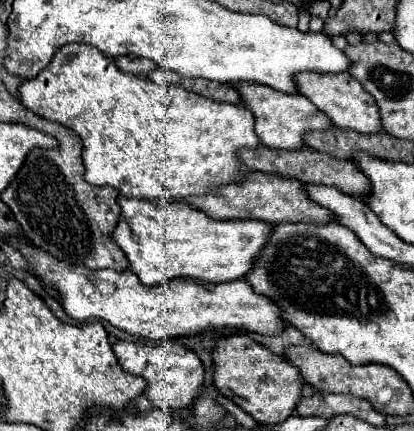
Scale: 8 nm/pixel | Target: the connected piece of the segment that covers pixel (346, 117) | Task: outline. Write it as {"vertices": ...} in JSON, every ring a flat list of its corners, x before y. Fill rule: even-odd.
{"vertices":[[301,71,301,75,297,75,297,89,301,95,309,97,315,103,315,107,323,111,341,129,355,129,359,133,383,131,381,121,379,121,379,107,375,99,349,73,325,75,325,73,315,73,315,71]]}

